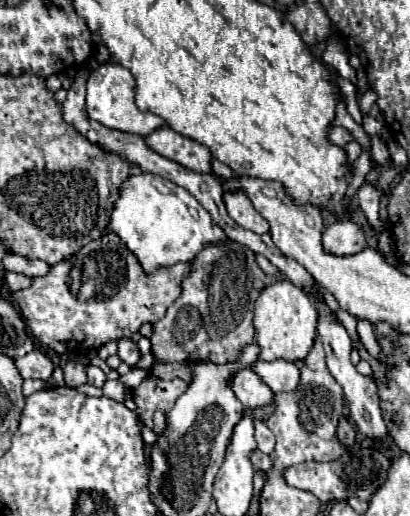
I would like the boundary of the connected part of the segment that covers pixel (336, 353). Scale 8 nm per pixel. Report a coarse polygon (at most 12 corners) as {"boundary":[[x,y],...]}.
{"boundary":[[318,301],[318,337],[350,417],[370,439],[388,435],[378,389],[350,363],[352,341]]}

